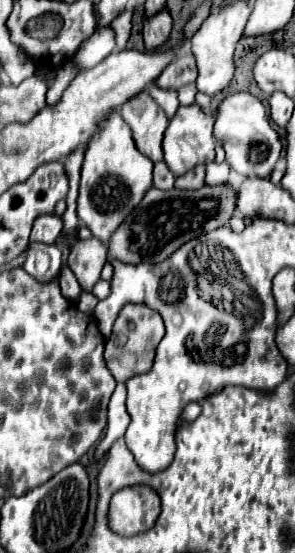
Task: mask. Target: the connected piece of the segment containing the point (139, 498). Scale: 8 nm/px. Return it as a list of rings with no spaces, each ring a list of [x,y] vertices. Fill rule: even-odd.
[[[149,487],[121,489],[111,497],[109,527],[123,537],[135,537],[155,525],[159,517],[159,495]]]

